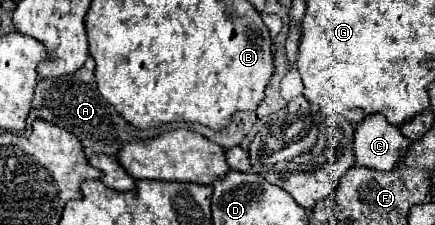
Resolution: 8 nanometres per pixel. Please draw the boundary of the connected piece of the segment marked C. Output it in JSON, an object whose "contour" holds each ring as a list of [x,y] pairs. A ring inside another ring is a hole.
{"contour":[[[368,115],[354,133],[356,163],[376,171],[390,171],[408,153],[410,141],[382,115]]]}

